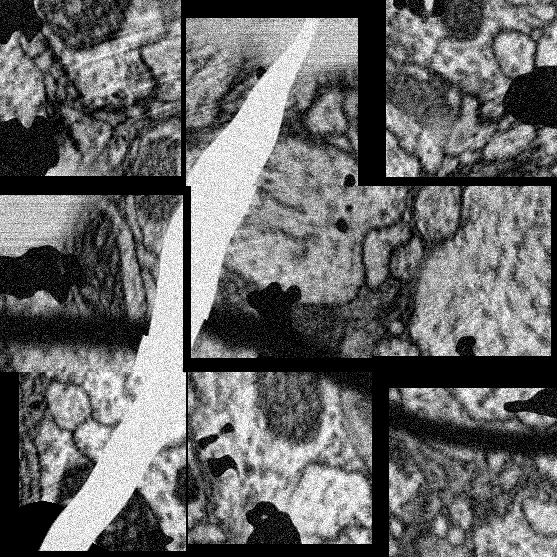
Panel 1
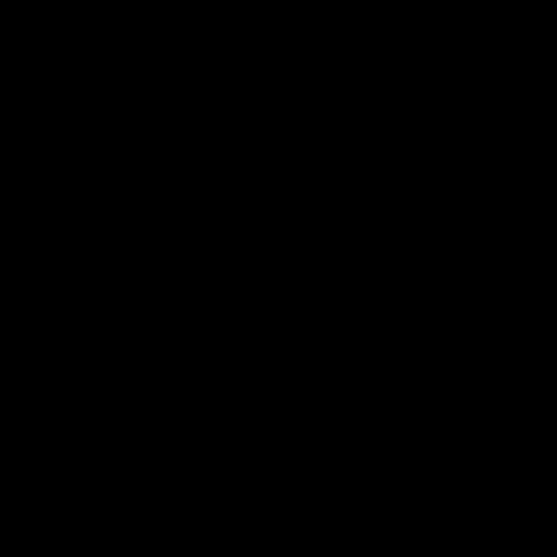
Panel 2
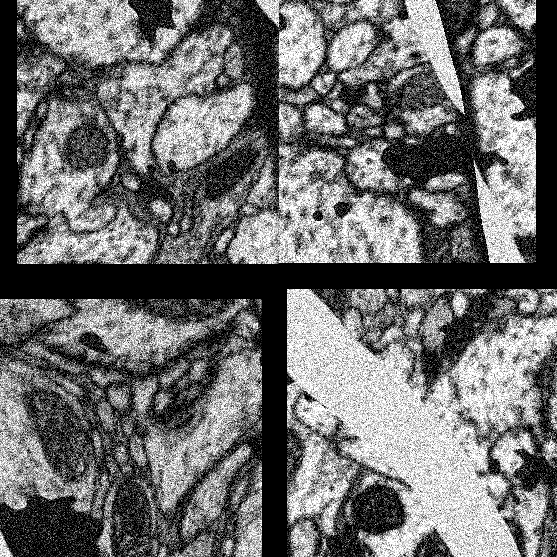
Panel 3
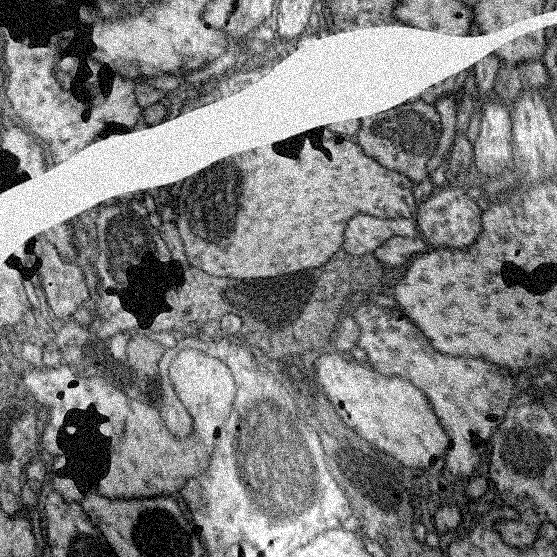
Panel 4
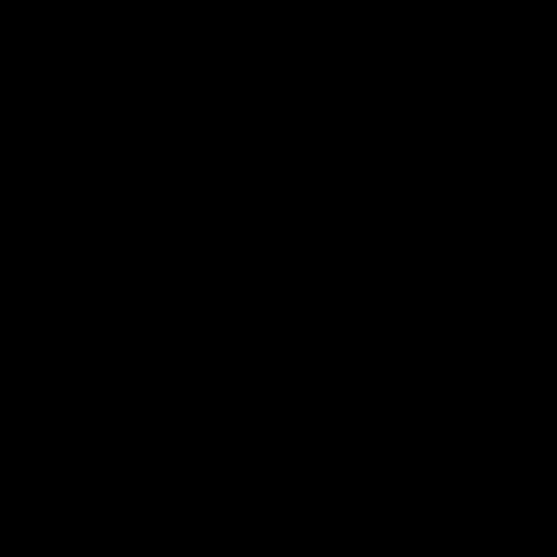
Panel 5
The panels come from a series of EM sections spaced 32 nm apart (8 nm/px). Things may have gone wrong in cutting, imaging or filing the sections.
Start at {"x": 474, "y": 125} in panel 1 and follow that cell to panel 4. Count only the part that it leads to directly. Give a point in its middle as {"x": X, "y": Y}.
{"x": 462, "y": 158}

